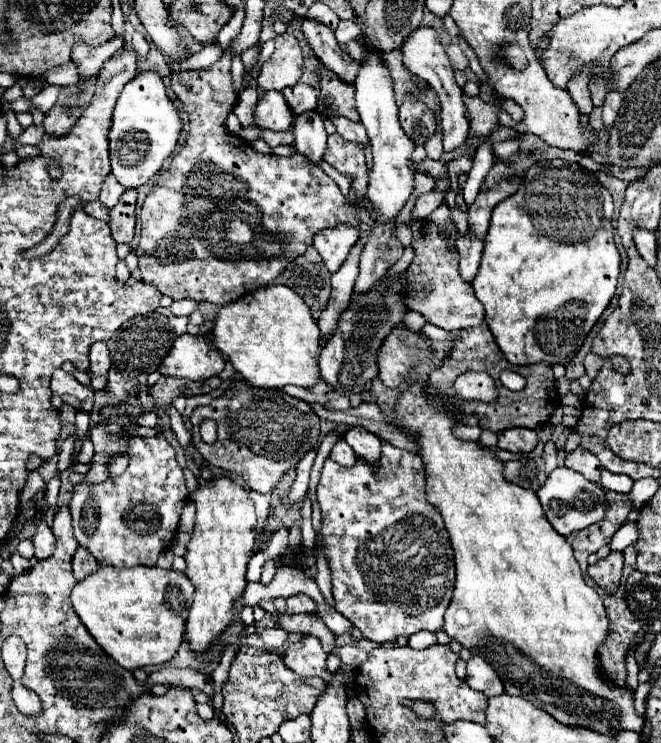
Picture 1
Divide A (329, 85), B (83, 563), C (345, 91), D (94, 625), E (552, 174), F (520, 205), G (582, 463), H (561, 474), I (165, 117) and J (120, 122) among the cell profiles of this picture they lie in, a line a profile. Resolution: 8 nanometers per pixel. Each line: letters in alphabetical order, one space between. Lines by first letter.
A C
B
D
E F
G
H
I J

